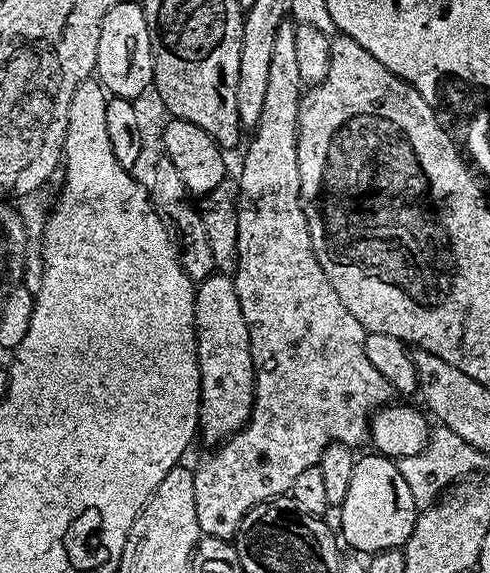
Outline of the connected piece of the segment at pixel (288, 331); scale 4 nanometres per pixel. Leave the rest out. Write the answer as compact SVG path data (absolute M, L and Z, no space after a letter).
M287 19L279 27L279 32L275 35L275 48L271 54L271 68L269 72L269 78L267 79L267 96L263 102L263 113L259 115L259 123L256 129L252 130L251 136L253 137L249 141L249 150L245 153L245 162L241 165L241 177L239 176L239 200L237 203L237 222L239 223L239 247L237 248L237 268L232 274L233 282L235 283L235 291L239 295L239 307L243 307L243 319L247 319L247 327L249 328L249 342L251 343L251 355L253 356L253 410L249 416L248 421L245 422L242 429L238 433L233 434L232 437L228 438L224 443L218 444L217 449L214 453L209 453L205 458L202 459L198 465L195 465L193 469L193 478L195 479L195 515L199 518L199 527L201 528L202 534L206 537L224 537L226 539L232 539L237 535L237 528L239 523L243 519L243 515L247 515L247 511L251 511L251 507L255 507L260 501L272 501L280 498L282 495L288 494L289 488L295 483L295 478L303 471L307 471L307 467L318 464L321 459L323 451L328 447L332 441L338 441L343 445L350 447L358 447L357 445L366 444L369 441L369 422L374 413L383 405L390 404L391 398L394 396L394 389L389 386L387 379L383 379L383 375L379 375L379 371L375 371L375 366L371 364L371 359L367 359L367 351L365 350L365 335L366 329L364 329L359 323L359 319L355 319L355 315L351 315L351 311L347 311L347 307L343 303L343 299L339 299L339 295L335 291L335 287L331 287L331 283L327 279L327 275L323 271L323 267L319 263L319 259L315 255L313 250L313 236L309 234L309 224L305 218L305 206L301 200L301 184L299 183L299 159L297 158L297 120L299 119L299 103L301 102L301 95L303 92L303 82L299 75L299 59L295 52L295 31L297 25L292 20Z

